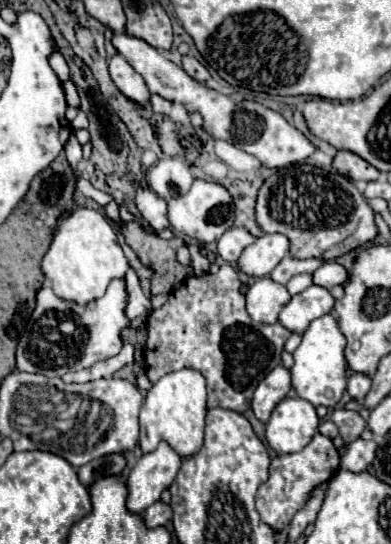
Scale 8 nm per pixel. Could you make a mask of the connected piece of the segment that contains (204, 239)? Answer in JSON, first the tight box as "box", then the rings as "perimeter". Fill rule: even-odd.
{"box":[167,180,235,244],"perimeter":[[[195,180],[185,196],[177,196],[167,202],[167,218],[171,228],[179,234],[195,238],[201,244],[215,242],[225,230],[233,228],[233,216],[235,216],[233,196],[221,184],[207,180]]]}

